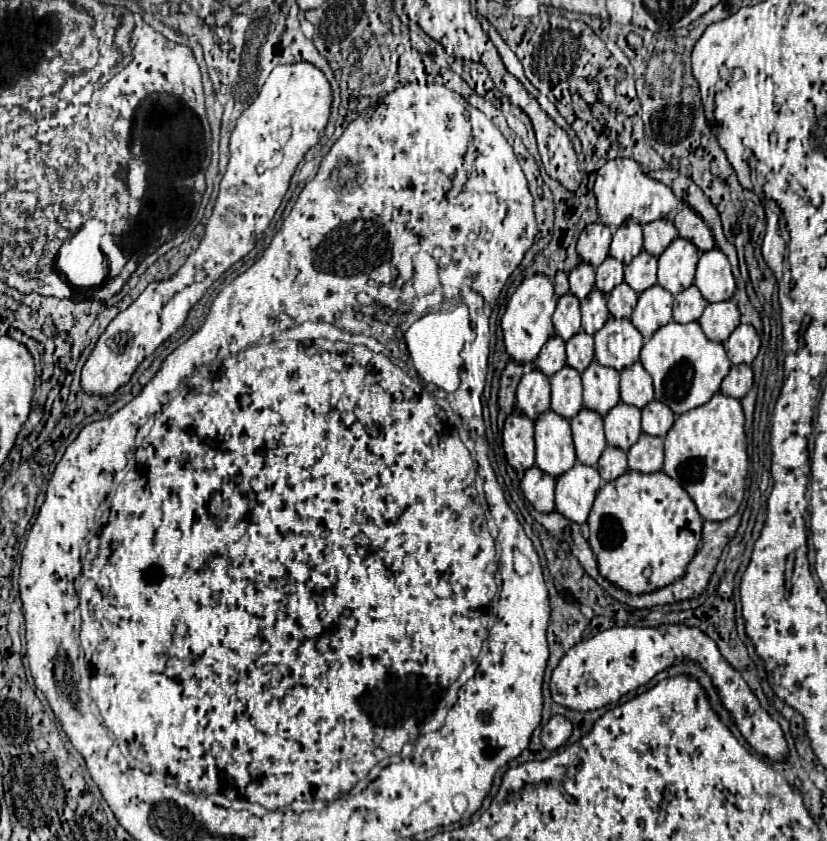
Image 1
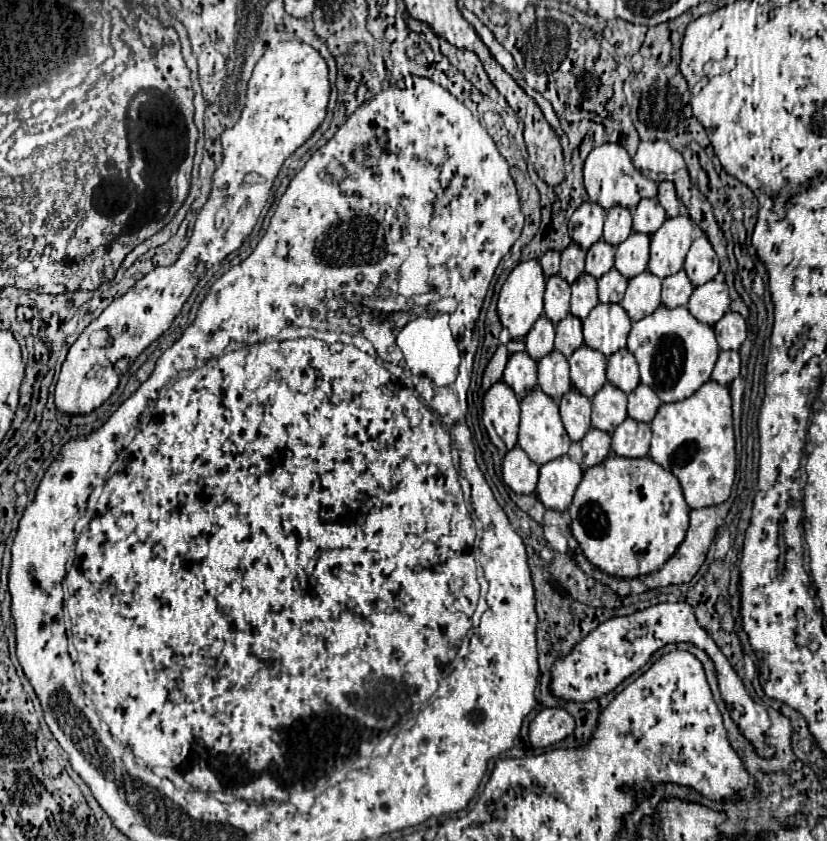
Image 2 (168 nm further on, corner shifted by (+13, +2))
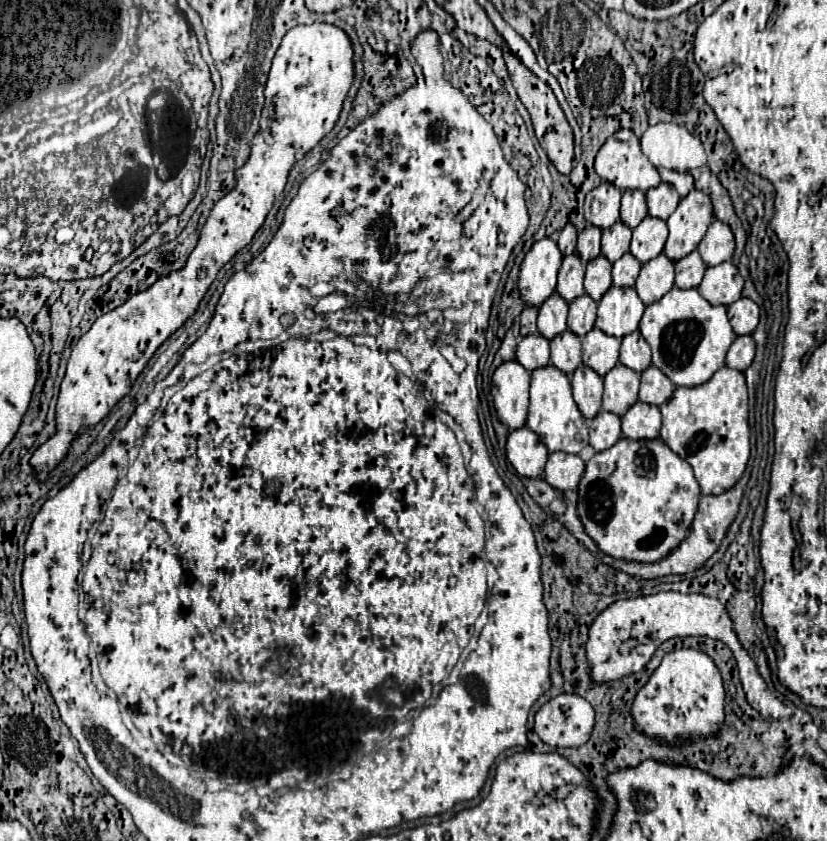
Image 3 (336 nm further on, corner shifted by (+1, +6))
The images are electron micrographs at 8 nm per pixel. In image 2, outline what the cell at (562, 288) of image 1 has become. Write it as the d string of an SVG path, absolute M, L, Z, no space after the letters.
M547 251L547 253L539 259L539 263L541 263L541 267L543 267L543 273L545 273L547 279L559 273L559 257L561 257L561 253L557 253L557 251Z

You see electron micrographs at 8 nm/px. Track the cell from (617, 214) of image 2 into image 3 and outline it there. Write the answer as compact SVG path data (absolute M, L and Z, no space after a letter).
M627 189L621 199L621 221L635 229L647 217L645 193L639 189Z

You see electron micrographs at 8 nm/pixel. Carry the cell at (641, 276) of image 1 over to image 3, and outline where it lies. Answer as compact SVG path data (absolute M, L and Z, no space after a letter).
M645 217L635 229L633 229L633 239L631 239L631 253L641 261L647 263L655 259L667 241L667 223L657 217Z

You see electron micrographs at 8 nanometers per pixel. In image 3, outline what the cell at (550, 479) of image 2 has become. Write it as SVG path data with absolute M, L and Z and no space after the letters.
M557 451L557 453L549 453L543 479L555 489L567 491L567 489L577 489L583 471L585 471L585 463L579 459L579 455Z

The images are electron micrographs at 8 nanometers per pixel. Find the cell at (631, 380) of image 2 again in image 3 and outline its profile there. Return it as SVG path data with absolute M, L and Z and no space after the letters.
M633 331L633 333L629 333L629 335L623 337L619 363L631 367L637 373L645 371L651 365L651 349L649 349L649 343L641 337L639 331Z

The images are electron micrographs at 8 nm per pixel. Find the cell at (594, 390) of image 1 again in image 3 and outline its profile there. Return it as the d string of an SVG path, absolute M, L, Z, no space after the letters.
M593 327L583 337L583 363L595 369L597 373L605 375L609 369L613 369L613 365L617 365L619 345L621 341L617 337Z

